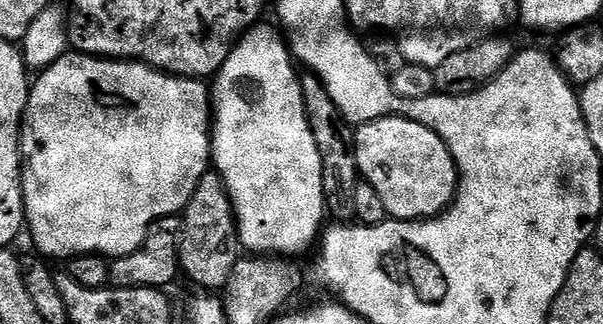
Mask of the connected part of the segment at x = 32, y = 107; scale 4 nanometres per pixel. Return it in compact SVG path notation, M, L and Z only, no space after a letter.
M65 53L61 59L54 61L54 65L44 68L43 71L35 76L34 82L31 84L28 92L28 104L24 110L24 121L20 124L20 153L22 156L22 182L24 184L24 218L26 220L27 234L32 234L32 243L37 247L33 248L35 248L41 256L47 257L49 260L61 259L61 261L67 261L71 259L73 255L103 255L105 257L115 257L117 255L125 255L126 253L134 253L134 249L138 249L138 245L142 245L142 241L148 235L148 228L151 227L157 219L176 217L183 212L185 205L190 201L190 197L194 193L194 189L198 189L198 181L210 169L210 160L212 157L212 137L210 128L213 118L210 87L207 82L199 79L182 79L178 75L165 75L163 71L158 71L154 67L147 67L146 64L139 61L101 59L94 55Z

